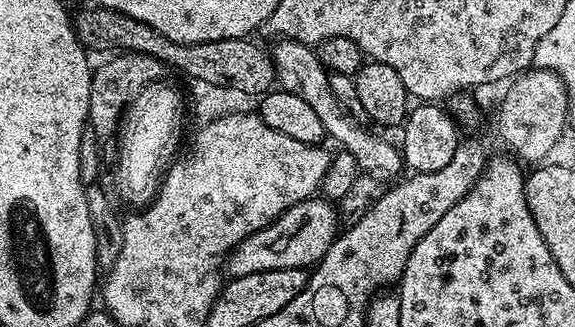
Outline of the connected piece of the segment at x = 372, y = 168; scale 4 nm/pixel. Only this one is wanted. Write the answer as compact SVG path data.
M288 37L276 40L274 43L276 45L270 46L269 52L272 61L275 62L277 81L282 89L286 93L292 93L298 95L301 99L305 99L305 103L309 103L309 107L313 107L313 111L317 111L317 116L321 119L321 124L325 126L328 138L332 142L335 140L339 144L340 150L353 155L357 159L362 172L380 179L395 176L395 178L398 178L405 169L402 152L396 146L394 149L385 138L370 133L363 126L363 123L360 123L340 103L337 95L333 95L333 87L329 87L329 73L321 60L320 54L312 46Z

